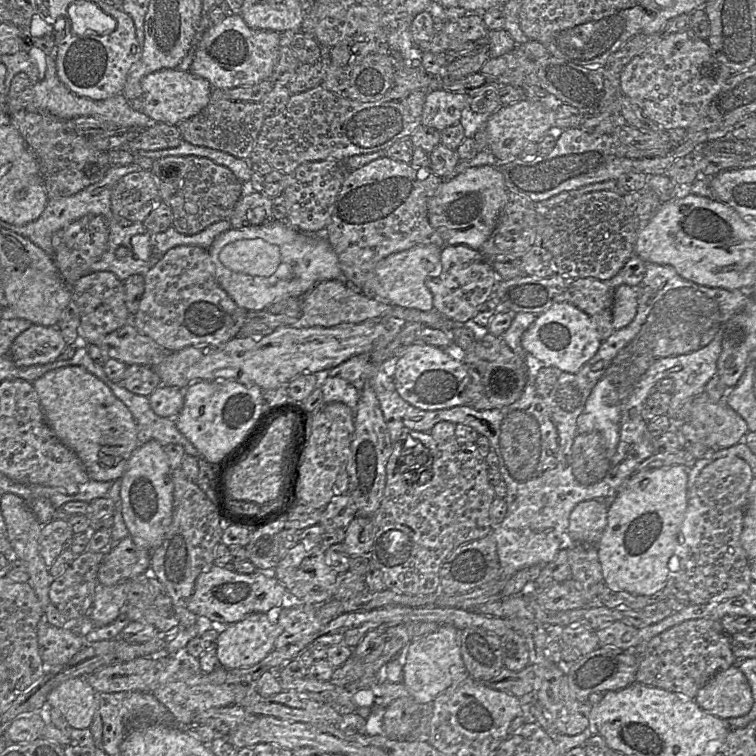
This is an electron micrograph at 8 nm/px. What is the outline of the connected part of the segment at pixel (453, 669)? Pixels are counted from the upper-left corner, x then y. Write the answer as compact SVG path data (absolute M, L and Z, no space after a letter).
M440 625L437 631L412 640L406 648L402 683L420 705L432 703L466 672L461 656L460 630L452 625Z

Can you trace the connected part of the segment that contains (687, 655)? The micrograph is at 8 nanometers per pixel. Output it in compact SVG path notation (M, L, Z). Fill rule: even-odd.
M693 619L684 621L653 637L644 652L638 655L635 683L652 686L694 699L697 692L719 671L736 666L739 660L731 648L731 637L719 620Z

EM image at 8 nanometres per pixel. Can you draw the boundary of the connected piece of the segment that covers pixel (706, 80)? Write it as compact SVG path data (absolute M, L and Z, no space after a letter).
M689 29L670 34L635 56L622 70L619 79L622 93L638 105L647 118L664 130L671 130L687 129L704 116L711 100L732 75L731 70L715 58L707 40L696 37Z

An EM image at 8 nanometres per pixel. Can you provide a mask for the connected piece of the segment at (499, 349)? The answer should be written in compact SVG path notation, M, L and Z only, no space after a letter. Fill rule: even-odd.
M487 334L463 350L466 353L462 363L473 381L473 400L468 406L476 410L503 408L521 397L529 380L529 368L526 359L517 356L502 337Z

